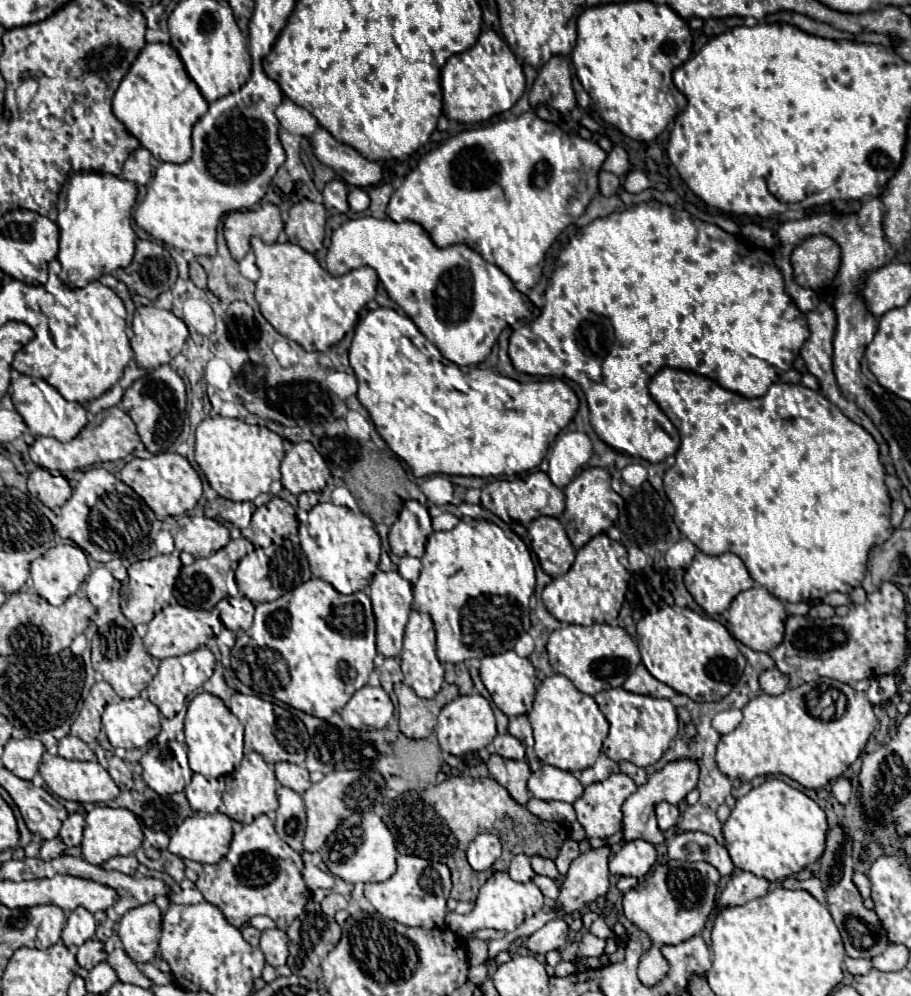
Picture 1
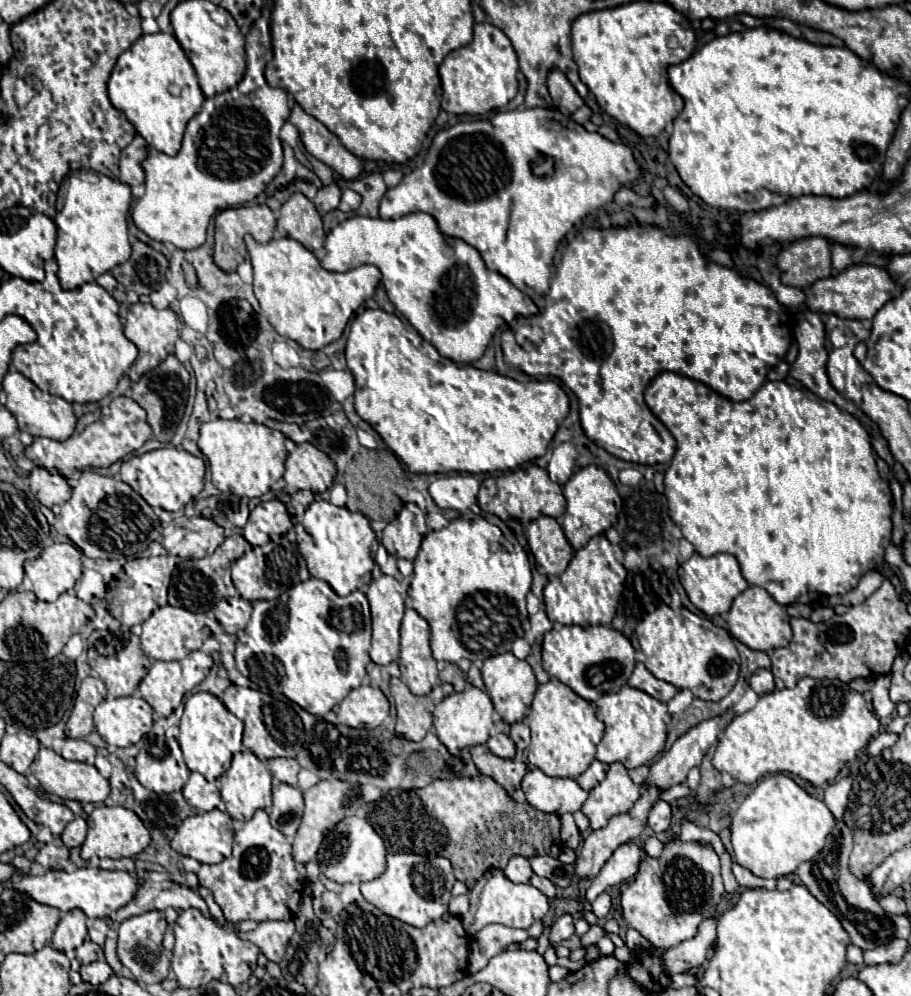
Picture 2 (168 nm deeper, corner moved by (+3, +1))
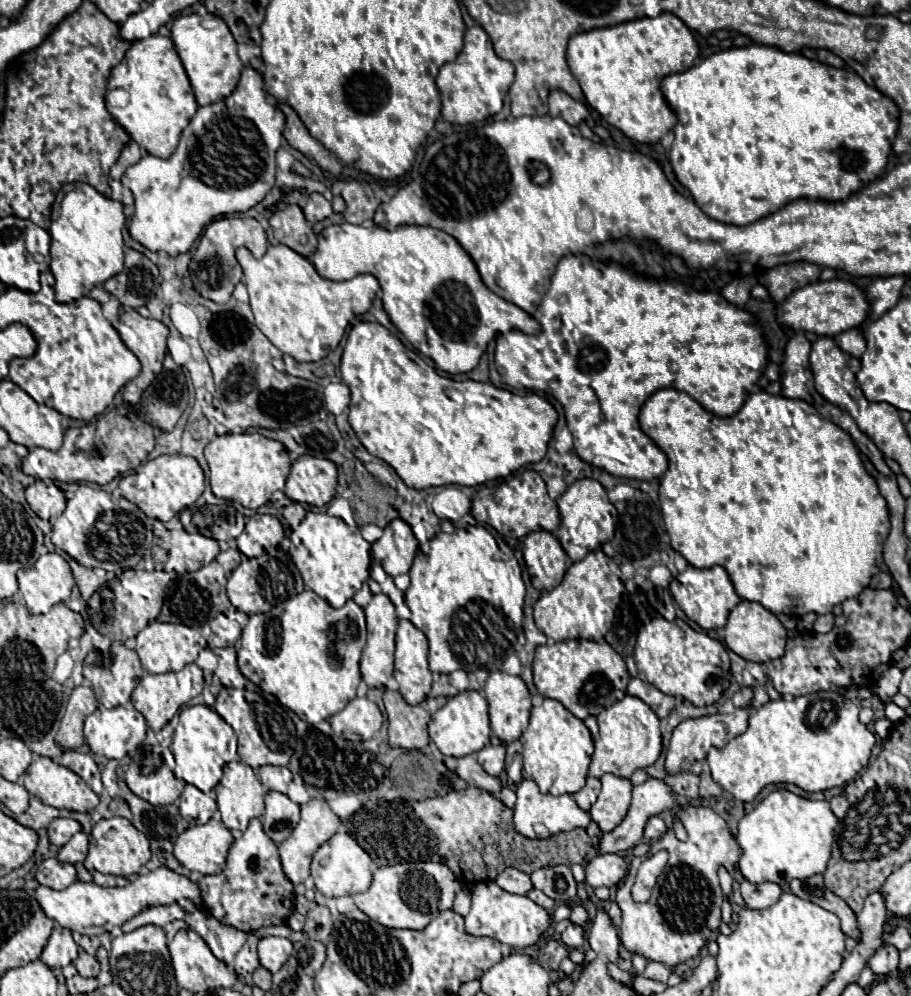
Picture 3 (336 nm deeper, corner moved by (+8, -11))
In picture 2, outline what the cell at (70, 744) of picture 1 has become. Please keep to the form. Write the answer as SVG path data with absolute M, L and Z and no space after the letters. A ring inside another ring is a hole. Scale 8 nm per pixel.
M67 738L65 746L61 750L61 756L65 760L79 760L79 762L93 764L93 760L95 760L95 748L89 742L85 742L85 740Z

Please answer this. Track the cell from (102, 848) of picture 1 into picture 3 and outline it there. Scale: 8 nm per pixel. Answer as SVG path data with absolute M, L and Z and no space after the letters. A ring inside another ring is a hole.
M108 818L108 820L100 820L94 826L94 830L90 834L90 850L84 860L84 866L90 872L98 870L102 874L128 878L132 874L138 874L142 870L142 866L146 866L150 856L152 856L150 842L142 832L138 832L126 818Z

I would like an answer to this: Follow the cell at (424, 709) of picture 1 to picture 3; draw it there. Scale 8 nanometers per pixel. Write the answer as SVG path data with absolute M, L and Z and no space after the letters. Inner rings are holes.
M386 690L384 706L388 714L388 738L390 746L404 750L424 748L430 742L428 721L446 703L446 698L427 698L422 703L411 706L400 696L400 692Z

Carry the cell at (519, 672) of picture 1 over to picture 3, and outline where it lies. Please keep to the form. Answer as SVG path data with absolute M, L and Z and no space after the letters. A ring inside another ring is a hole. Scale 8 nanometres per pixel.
M494 672L486 680L484 696L490 706L490 728L504 744L518 740L528 728L530 692L520 676Z

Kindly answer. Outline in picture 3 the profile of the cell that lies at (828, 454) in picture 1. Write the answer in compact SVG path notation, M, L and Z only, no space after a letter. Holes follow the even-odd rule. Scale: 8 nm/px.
M664 388L654 392L640 410L640 428L646 432L648 438L656 442L656 446L662 452L666 452L670 460L670 466L666 470L666 488L662 478L658 493L662 514L666 514L666 532L670 534L672 548L680 552L696 568L710 568L714 564L726 568L740 598L758 602L774 614L788 614L788 616L804 616L808 612L826 614L832 610L832 606L858 596L868 586L870 576L878 574L884 564L882 546L890 532L890 514L886 508L886 500L882 498L876 480L866 472L850 434L838 428L828 418L814 412L818 410L806 404L804 400L790 400L784 396L772 396L768 392L756 392L746 398L744 406L734 416L720 418L704 410L686 392L674 388Z

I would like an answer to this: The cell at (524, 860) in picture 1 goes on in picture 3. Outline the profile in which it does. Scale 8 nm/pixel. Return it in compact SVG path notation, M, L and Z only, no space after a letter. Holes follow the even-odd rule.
M506 868L504 872L500 872L496 878L496 884L512 894L528 894L534 888L530 876L516 868Z

